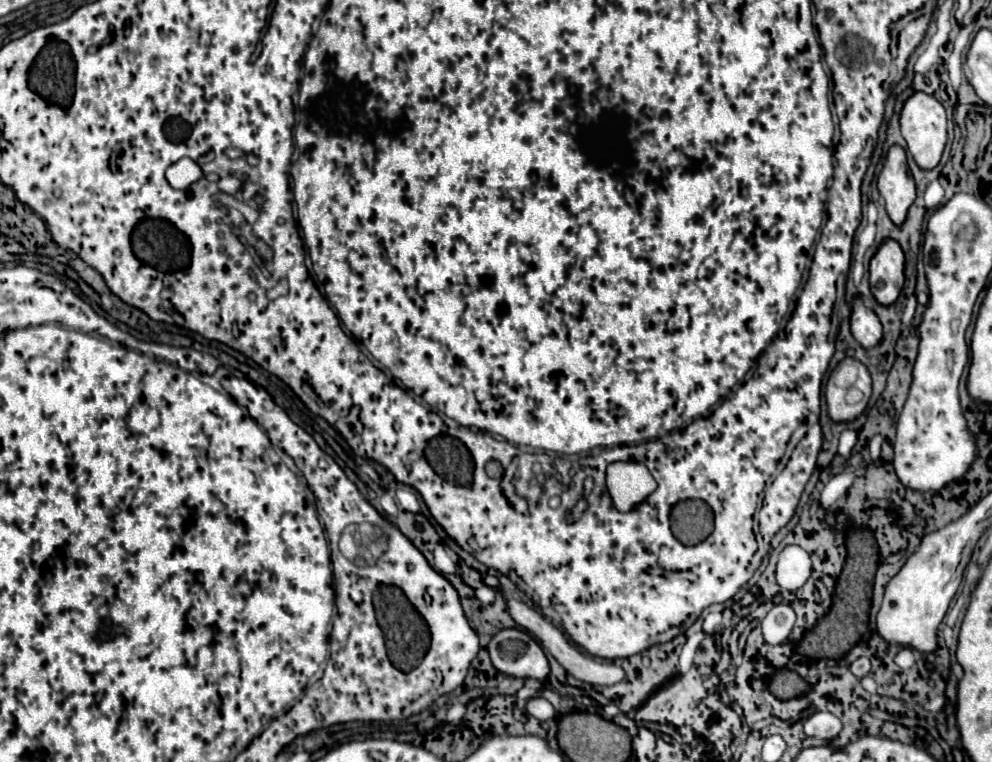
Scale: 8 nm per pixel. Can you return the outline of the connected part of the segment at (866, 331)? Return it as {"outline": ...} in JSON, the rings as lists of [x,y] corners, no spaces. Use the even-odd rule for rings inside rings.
{"outline":[[[854,297],[854,301],[852,301],[850,331],[852,331],[852,337],[864,349],[872,349],[882,341],[882,325],[880,325],[876,313],[864,305],[862,297]]]}

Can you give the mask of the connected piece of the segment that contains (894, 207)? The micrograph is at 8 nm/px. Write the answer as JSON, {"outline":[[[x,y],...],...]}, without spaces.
{"outline":[[[892,145],[886,153],[884,167],[878,175],[878,191],[886,201],[886,211],[896,225],[902,225],[908,207],[916,199],[916,187],[908,169],[906,151],[900,145]]]}

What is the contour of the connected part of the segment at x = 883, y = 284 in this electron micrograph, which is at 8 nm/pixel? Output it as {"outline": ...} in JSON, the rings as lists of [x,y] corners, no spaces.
{"outline":[[[884,239],[870,259],[870,289],[880,305],[892,305],[904,285],[904,251],[894,239]]]}

